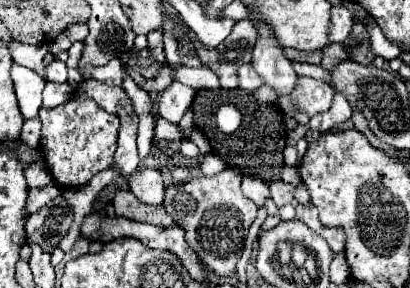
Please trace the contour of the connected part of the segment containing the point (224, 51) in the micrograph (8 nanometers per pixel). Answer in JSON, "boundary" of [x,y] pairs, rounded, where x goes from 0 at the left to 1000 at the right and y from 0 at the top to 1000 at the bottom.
{"boundary":[[[576,73],[576,87],[566,94],[566,115],[537,149],[537,163],[527,163],[522,177],[507,177],[498,163],[488,163],[478,149],[478,177],[483,198],[507,226],[532,226],[532,219],[610,219],[615,205],[615,170],[629,142],[629,101],[620,101],[620,87],[610,73]]]}

